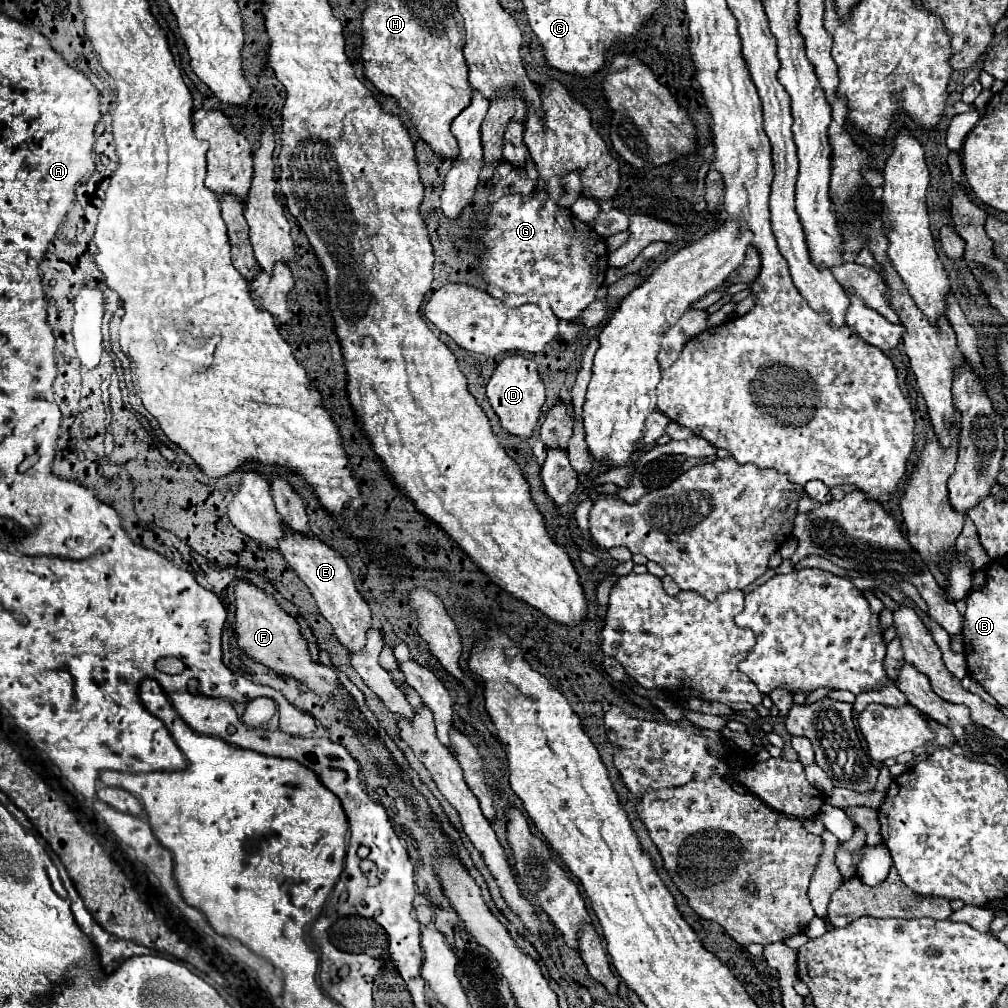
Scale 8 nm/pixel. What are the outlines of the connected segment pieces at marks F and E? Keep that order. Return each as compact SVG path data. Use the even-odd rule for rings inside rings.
M237 578L235 580L235 606L237 606L237 618L235 618L235 630L239 638L239 646L257 662L265 664L267 668L293 676L301 682L305 682L313 692L321 696L331 696L333 700L341 700L341 692L337 692L337 674L331 668L325 668L319 662L313 662L307 650L307 642L299 632L299 624L293 616L289 616L277 600L267 594L257 584Z
M283 526L283 538L279 540L279 552L283 554L287 566L307 584L307 588L311 590L319 606L319 612L333 626L333 632L339 638L339 642L349 652L361 650L365 646L365 634L373 624L373 616L371 616L367 602L361 598L361 594L357 592L353 584L353 576L351 576L351 570L345 558L337 550L325 546L325 542L319 540L317 536L297 532L289 526Z

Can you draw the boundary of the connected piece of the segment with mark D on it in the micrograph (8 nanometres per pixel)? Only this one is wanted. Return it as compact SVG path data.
M507 354L495 368L491 380L487 382L487 398L491 408L501 420L501 426L521 438L531 436L533 428L537 426L541 406L545 402L545 384L537 372L537 366L531 358L521 354Z

